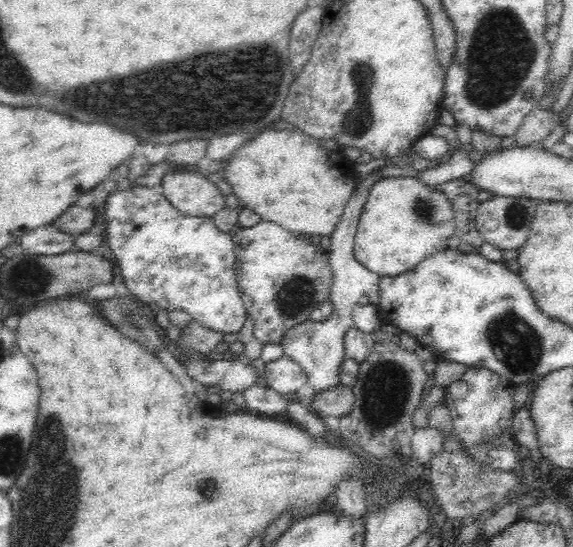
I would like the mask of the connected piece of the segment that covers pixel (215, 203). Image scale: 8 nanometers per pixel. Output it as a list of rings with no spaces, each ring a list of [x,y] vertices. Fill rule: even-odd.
[[[167,172],[160,184],[159,191],[181,214],[212,217],[225,208],[222,190],[199,172]]]

